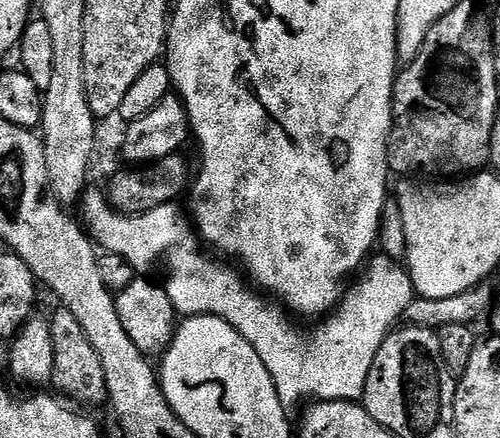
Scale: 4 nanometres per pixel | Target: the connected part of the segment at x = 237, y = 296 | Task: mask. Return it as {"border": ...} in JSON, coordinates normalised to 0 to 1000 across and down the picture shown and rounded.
{"border":[[[210,445],[170,447],[160,457],[162,500],[182,550],[206,578],[222,575],[248,589],[248,598],[264,605],[276,626],[300,626],[326,594],[332,600],[328,655],[350,715],[372,726],[430,721],[456,735],[456,744],[474,753],[488,781],[520,808],[520,826],[528,826],[528,845],[536,845],[560,918],[576,936],[602,913],[722,916],[750,808],[832,683],[828,646],[810,610],[756,580],[686,664],[676,701],[642,735],[630,737],[636,742],[610,767],[554,692],[494,653],[474,619],[468,623],[434,603],[444,598],[414,582],[354,463],[312,470],[312,479],[288,489],[248,493],[220,473]]]}

